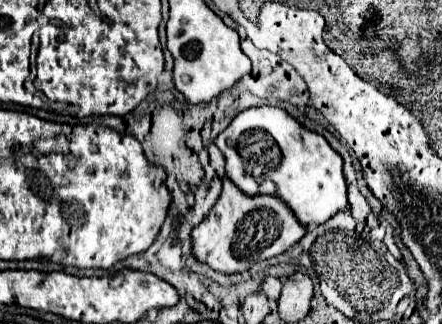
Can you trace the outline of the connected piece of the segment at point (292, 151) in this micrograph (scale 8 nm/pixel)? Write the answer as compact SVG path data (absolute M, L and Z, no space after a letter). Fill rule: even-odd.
M249 107L241 111L229 127L217 135L215 145L221 149L227 161L227 177L233 179L233 183L247 195L277 195L281 197L299 223L311 225L311 223L325 223L331 215L337 211L345 211L349 207L347 203L347 185L343 177L343 159L341 155L327 143L327 139L307 127L303 127L295 117L291 117L281 107Z

